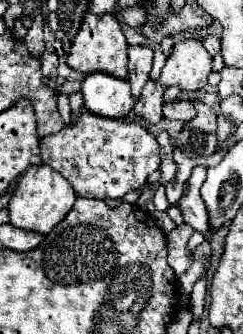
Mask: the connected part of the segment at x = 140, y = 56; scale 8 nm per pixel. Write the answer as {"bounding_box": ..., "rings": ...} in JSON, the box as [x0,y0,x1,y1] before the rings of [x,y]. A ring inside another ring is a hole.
{"bounding_box":[129,44,153,98],"rings":[[[133,44],[129,46],[129,80],[131,80],[131,90],[139,98],[141,88],[149,78],[151,72],[151,62],[153,62],[153,50],[149,46],[139,46]]]}

